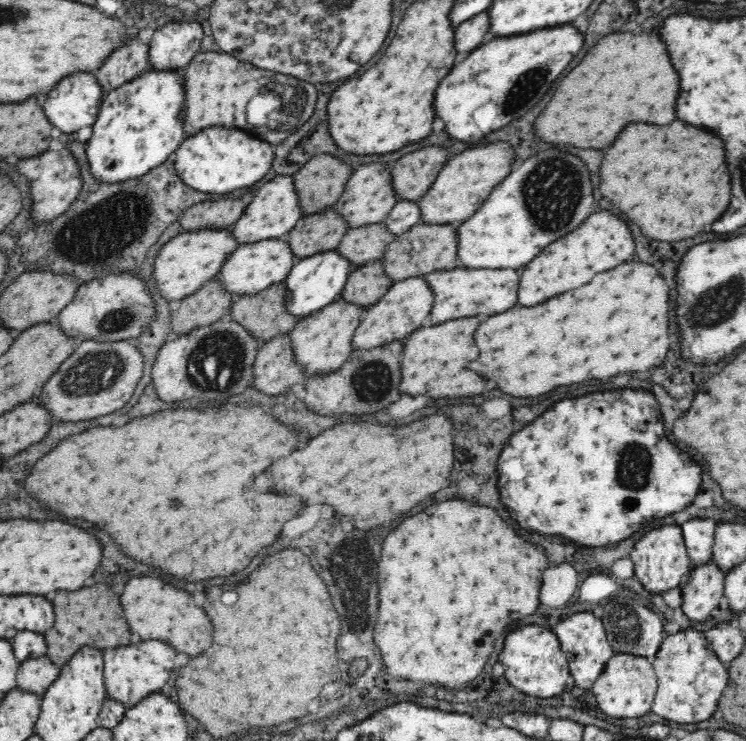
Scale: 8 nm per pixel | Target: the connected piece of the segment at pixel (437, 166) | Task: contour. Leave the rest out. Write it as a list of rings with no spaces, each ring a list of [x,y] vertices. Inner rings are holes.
[[[430,146],[405,154],[394,161],[391,180],[399,200],[420,200],[429,190],[442,167],[450,160],[450,154],[442,146]]]

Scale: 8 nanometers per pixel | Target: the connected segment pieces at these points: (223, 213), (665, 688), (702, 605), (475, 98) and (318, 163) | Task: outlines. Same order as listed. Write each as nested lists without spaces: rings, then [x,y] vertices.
[[[230,198],[216,200],[216,202],[200,202],[194,204],[192,208],[187,208],[179,221],[184,231],[211,228],[231,229],[233,224],[242,216],[247,207],[242,201]]]
[[[686,628],[665,635],[652,663],[658,676],[658,692],[652,712],[680,724],[694,724],[714,714],[718,698],[728,684],[726,664],[716,658],[714,649],[702,631]]]
[[[712,560],[694,565],[687,577],[686,583],[680,587],[681,608],[690,620],[704,622],[724,595],[725,572]]]
[[[568,22],[568,24],[558,24],[550,30],[534,30],[532,34],[518,34],[514,38],[493,36],[490,37],[490,42],[488,38],[485,42],[486,44],[482,43],[482,46],[472,50],[460,64],[456,64],[436,90],[436,100],[434,100],[436,116],[444,120],[448,134],[456,140],[466,140],[466,142],[480,140],[482,136],[506,126],[508,122],[520,118],[530,108],[534,108],[550,90],[554,80],[558,80],[558,76],[580,52],[584,36]]]
[[[327,152],[313,156],[302,170],[293,175],[304,214],[314,214],[334,206],[354,171],[351,164]]]

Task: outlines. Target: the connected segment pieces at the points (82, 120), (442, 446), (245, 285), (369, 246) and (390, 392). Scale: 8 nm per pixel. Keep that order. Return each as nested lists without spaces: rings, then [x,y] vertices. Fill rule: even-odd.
[[[90,72],[74,74],[62,78],[62,82],[50,90],[44,102],[44,112],[62,132],[76,132],[96,122],[104,94],[106,92]]]
[[[444,414],[428,416],[406,426],[346,422],[324,430],[320,436],[312,438],[302,450],[282,456],[264,474],[272,478],[270,492],[298,494],[308,504],[332,504],[336,514],[352,514],[356,516],[356,520],[366,522],[364,528],[370,528],[374,524],[382,524],[382,518],[398,518],[402,512],[408,512],[416,504],[424,502],[430,492],[438,492],[448,486],[448,476],[454,464],[452,440],[452,422]]]
[[[287,237],[240,244],[234,252],[228,254],[228,258],[222,265],[216,279],[221,280],[224,288],[232,290],[236,297],[246,294],[258,294],[261,290],[285,280],[297,260],[290,248]]]
[[[384,222],[348,229],[337,246],[337,251],[357,268],[372,260],[382,259],[387,246],[396,238]]]
[[[401,341],[388,342],[376,348],[354,349],[346,362],[332,373],[316,374],[306,379],[306,395],[303,400],[308,409],[322,416],[340,414],[374,414],[384,410],[400,398],[400,358]]]

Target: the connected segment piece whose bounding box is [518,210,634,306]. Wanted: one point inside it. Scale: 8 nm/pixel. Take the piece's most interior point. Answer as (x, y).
(602, 242)

